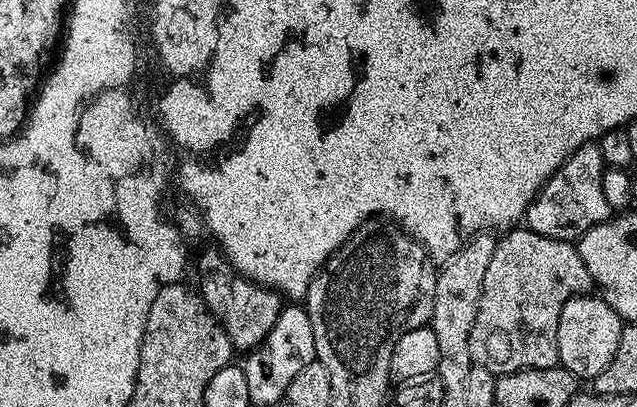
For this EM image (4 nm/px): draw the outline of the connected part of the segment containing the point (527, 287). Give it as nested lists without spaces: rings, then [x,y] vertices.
[[[527,227],[509,228],[497,240],[490,267],[486,267],[486,279],[482,279],[480,310],[474,315],[474,327],[470,327],[473,365],[481,365],[495,375],[517,373],[523,369],[557,368],[560,363],[558,315],[562,315],[562,307],[566,307],[569,299],[585,296],[593,285],[590,271],[586,271],[586,263],[582,263],[580,250],[573,242],[550,239]]]

